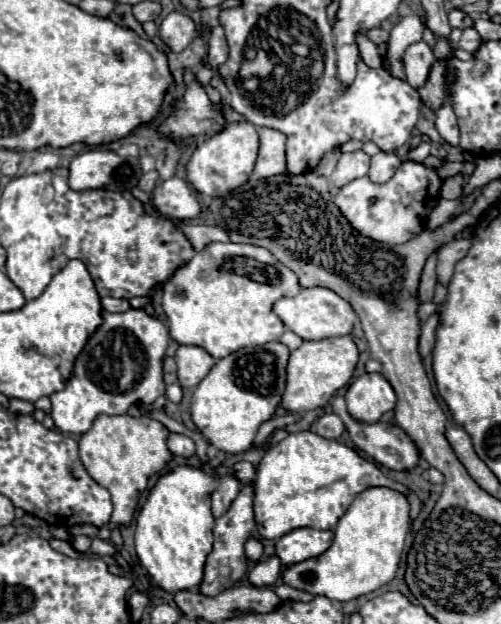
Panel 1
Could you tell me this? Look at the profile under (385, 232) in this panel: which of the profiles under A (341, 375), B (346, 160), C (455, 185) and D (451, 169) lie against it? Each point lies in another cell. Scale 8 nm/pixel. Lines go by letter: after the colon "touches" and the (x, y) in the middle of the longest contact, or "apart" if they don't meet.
A: apart
B: touches (353, 179)
C: touches (439, 189)
D: touches (438, 176)

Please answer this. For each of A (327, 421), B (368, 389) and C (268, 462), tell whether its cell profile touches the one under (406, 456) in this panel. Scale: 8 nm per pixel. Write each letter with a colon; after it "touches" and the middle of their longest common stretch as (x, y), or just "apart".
A: touches (341, 420)
B: touches (353, 416)
C: touches (373, 460)

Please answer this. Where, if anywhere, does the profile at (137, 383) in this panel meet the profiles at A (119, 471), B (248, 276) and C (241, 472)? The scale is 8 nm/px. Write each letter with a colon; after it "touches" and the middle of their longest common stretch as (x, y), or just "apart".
A: touches (98, 415)
B: touches (168, 333)
C: apart

